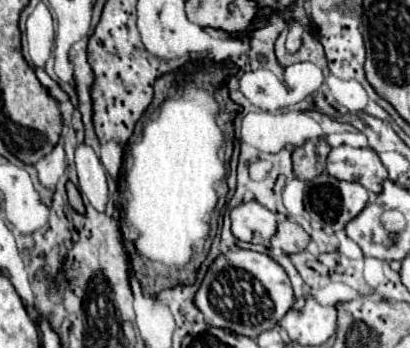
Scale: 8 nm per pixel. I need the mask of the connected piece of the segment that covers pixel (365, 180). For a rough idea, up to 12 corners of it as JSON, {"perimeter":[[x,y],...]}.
{"perimeter":[[332,148],[326,170],[380,194],[388,178],[370,148]]}

